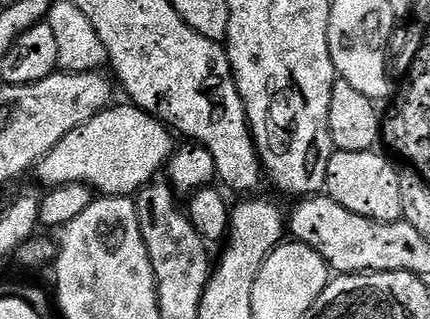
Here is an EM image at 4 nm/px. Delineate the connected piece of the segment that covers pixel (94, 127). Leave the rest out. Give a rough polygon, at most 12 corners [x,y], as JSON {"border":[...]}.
{"border":[[108,106],[35,165],[48,189],[130,197],[165,164],[156,117]]}

